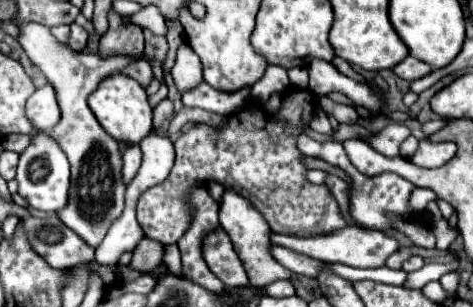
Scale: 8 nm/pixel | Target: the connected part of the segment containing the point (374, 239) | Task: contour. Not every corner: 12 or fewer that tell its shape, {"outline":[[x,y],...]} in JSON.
{"outline":[[355,225],[273,243],[321,261],[381,267],[401,243]]}

